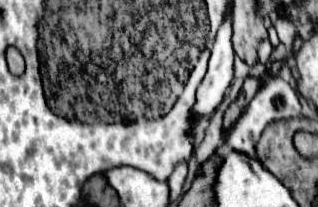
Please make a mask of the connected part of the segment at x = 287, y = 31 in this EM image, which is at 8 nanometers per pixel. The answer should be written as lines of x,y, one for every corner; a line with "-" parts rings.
284,16
280,17
273,23
280,42
287,50
292,51
292,45
295,36
298,34
296,27
294,27

